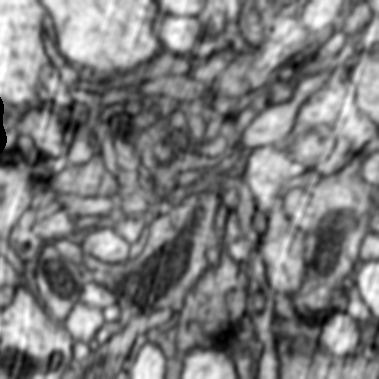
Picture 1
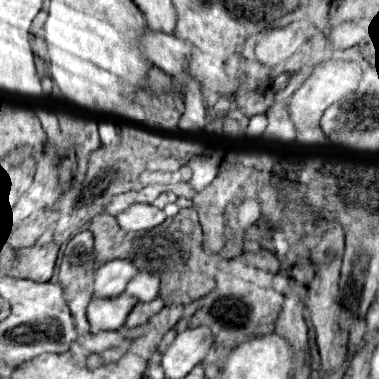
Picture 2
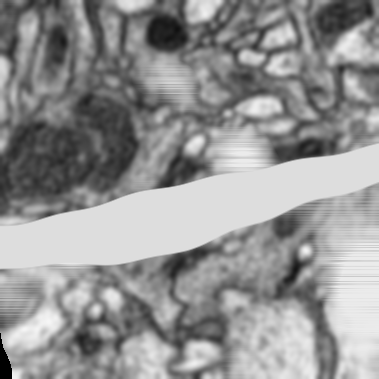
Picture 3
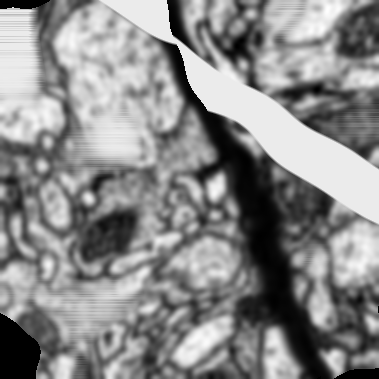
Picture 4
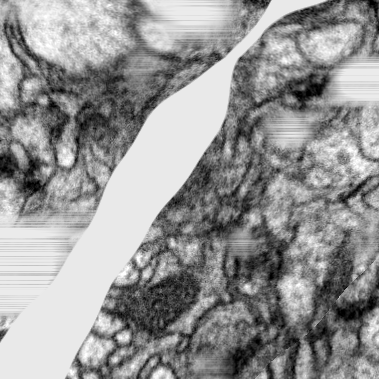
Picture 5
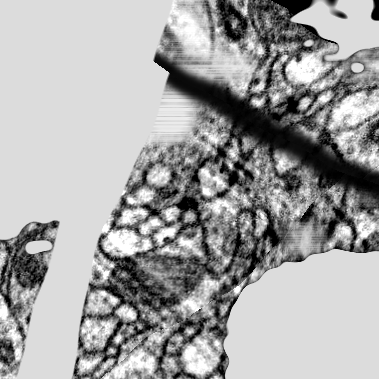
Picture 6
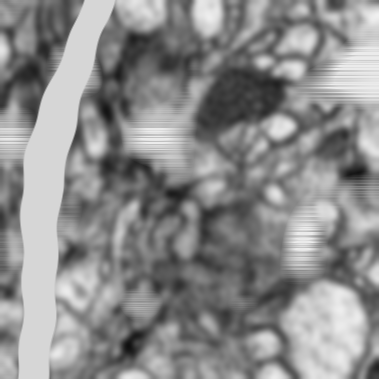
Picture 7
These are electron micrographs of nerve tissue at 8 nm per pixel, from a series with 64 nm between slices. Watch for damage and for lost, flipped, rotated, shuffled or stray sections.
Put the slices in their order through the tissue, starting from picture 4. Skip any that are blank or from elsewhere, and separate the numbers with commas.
4, 3, 2, 6, 7, 5, 1

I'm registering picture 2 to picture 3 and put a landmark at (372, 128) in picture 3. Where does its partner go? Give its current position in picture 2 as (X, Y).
(39, 218)

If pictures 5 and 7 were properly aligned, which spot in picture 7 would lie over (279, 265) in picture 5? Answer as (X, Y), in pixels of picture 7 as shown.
(110, 169)

